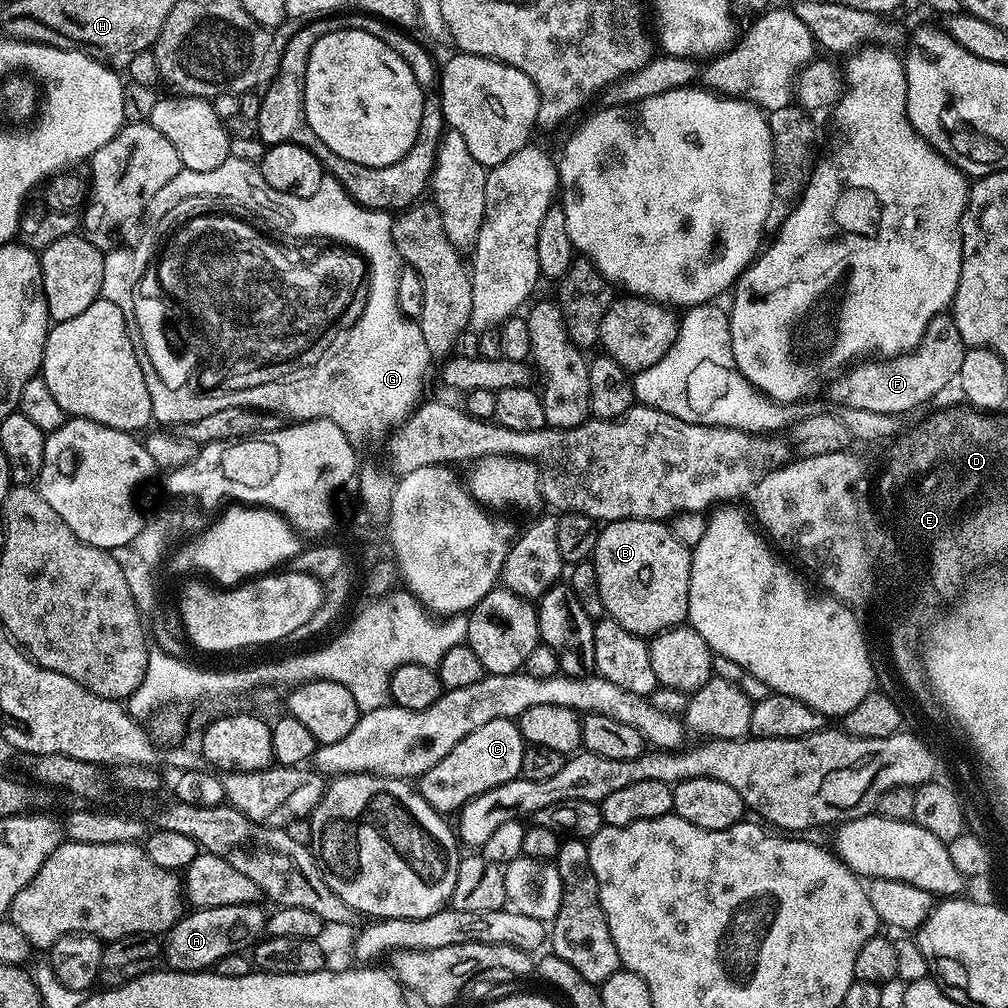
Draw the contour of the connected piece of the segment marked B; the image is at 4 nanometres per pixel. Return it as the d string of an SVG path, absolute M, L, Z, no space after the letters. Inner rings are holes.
M614 520L605 523L599 529L596 548L590 559L598 574L598 590L602 594L605 613L635 636L651 638L687 621L692 553L686 545L678 542L678 538L674 538L667 523L658 520Z

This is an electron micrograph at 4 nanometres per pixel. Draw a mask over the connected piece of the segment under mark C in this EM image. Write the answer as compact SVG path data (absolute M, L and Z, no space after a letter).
M494 718L486 722L486 726L478 726L474 734L466 734L462 742L446 754L446 758L430 766L430 770L418 778L420 797L436 812L459 813L464 805L478 798L478 794L486 794L486 790L494 790L494 786L517 779L525 747L524 735L520 733L520 725L515 719Z

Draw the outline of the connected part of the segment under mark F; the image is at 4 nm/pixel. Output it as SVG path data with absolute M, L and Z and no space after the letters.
M951 315L935 316L928 323L917 348L891 358L872 358L869 364L860 364L857 368L849 367L849 372L841 380L833 382L831 399L847 407L895 417L895 412L908 412L934 399L951 380L953 383L960 375L965 351L964 339L958 334L958 326L952 321Z

